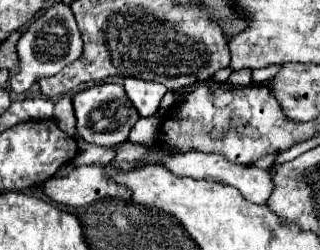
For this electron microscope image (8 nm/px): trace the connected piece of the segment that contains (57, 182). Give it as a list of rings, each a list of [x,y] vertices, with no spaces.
[[[102,165],[76,167],[66,177],[52,177],[44,185],[44,193],[56,203],[72,207],[88,205],[100,197],[130,199],[130,191],[126,187],[120,187],[114,181],[106,179]]]

